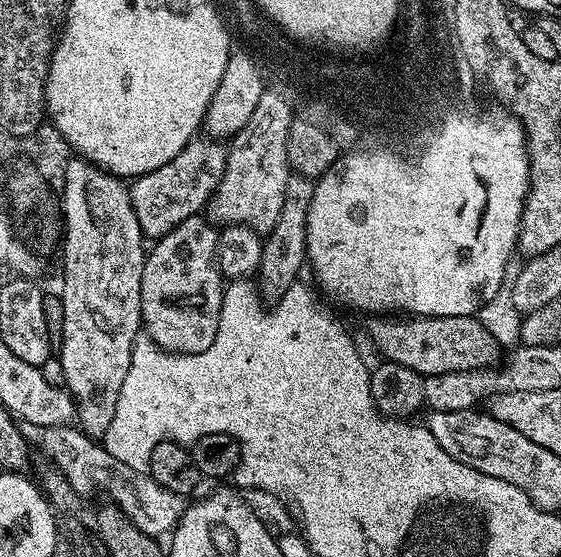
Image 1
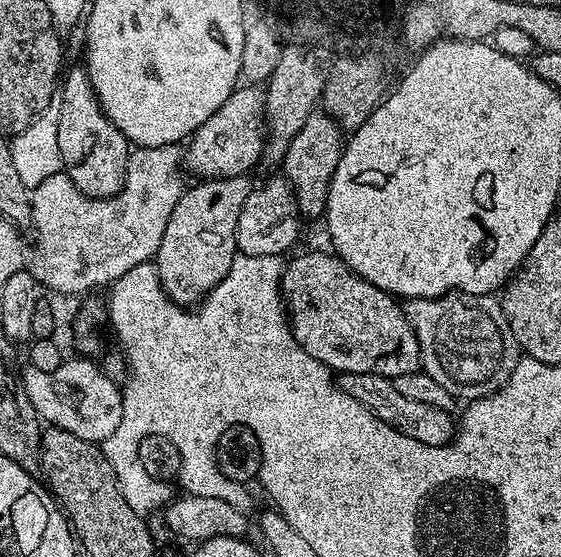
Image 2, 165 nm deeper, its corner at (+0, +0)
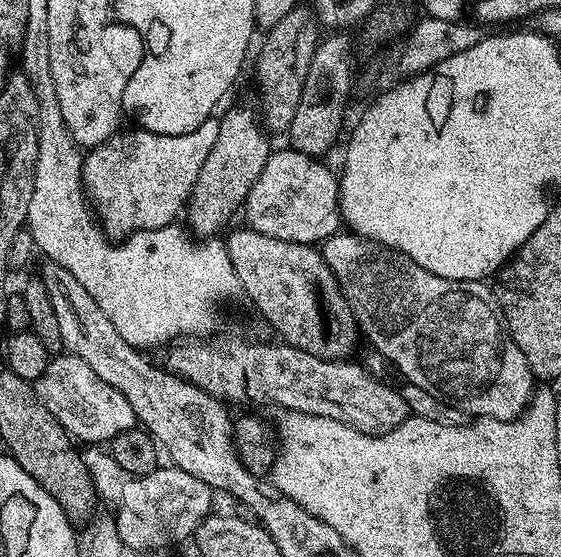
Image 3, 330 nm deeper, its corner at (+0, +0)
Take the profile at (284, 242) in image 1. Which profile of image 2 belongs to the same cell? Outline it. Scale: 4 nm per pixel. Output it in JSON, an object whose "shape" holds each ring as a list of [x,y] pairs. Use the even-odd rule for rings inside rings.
{"shape":[[[323,110],[311,112],[302,122],[302,128],[298,130],[298,134],[294,134],[284,155],[282,176],[291,186],[296,205],[305,221],[316,219],[319,221],[323,217],[330,194],[330,182],[334,178],[334,170],[338,170],[341,151],[342,129]]]}

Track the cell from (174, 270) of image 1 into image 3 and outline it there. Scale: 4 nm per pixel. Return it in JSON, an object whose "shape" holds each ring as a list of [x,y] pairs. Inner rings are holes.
{"shape":[[[232,108],[225,116],[221,115],[219,121],[218,139],[210,154],[206,154],[202,170],[198,170],[198,178],[186,205],[187,227],[200,238],[215,237],[212,236],[215,232],[223,233],[224,223],[243,209],[244,199],[250,194],[254,182],[258,182],[270,151],[270,136],[257,109],[255,112],[252,108]]]}

